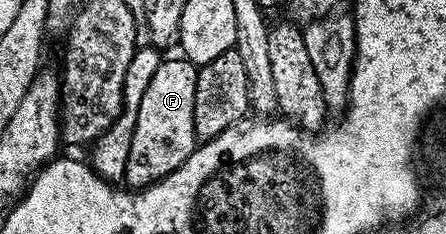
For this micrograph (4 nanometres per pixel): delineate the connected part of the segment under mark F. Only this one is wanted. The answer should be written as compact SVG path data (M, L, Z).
M184 57L176 58L166 58L161 62L159 69L155 69L155 75L151 77L151 83L147 85L147 91L143 93L143 101L139 101L139 117L135 117L135 133L131 133L131 153L127 153L125 166L123 183L126 188L140 189L159 182L164 175L170 175L175 169L179 169L179 165L183 165L199 145L194 119L198 64L190 63Z

